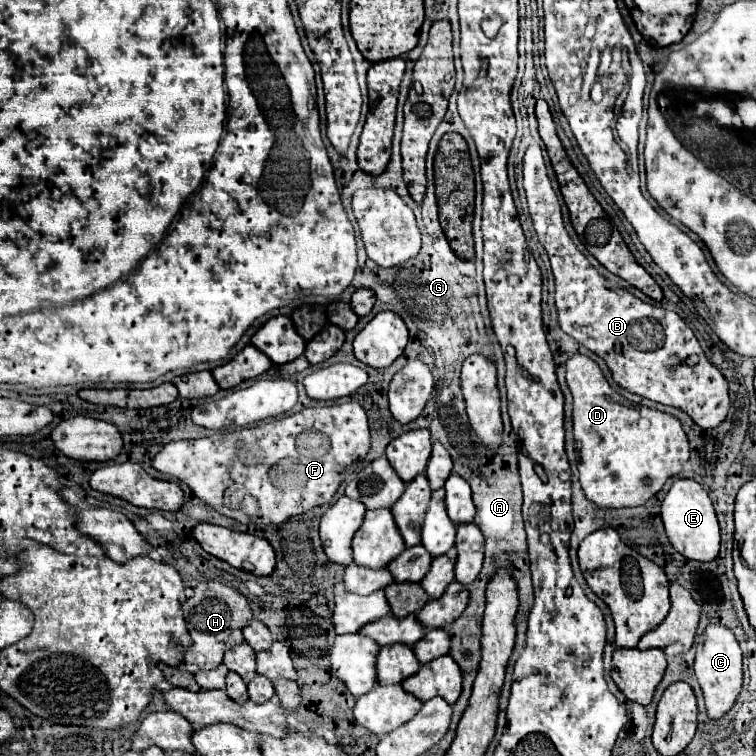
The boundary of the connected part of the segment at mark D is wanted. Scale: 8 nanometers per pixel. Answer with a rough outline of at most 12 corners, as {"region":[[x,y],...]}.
{"region":[[566,362],[580,484],[642,506],[682,472],[682,424],[624,406],[600,366]]}

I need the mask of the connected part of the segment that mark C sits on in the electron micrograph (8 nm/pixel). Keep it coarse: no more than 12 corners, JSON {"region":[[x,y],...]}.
{"region":[[710,624],[694,672],[708,716],[722,718],[742,690],[742,650]]}

